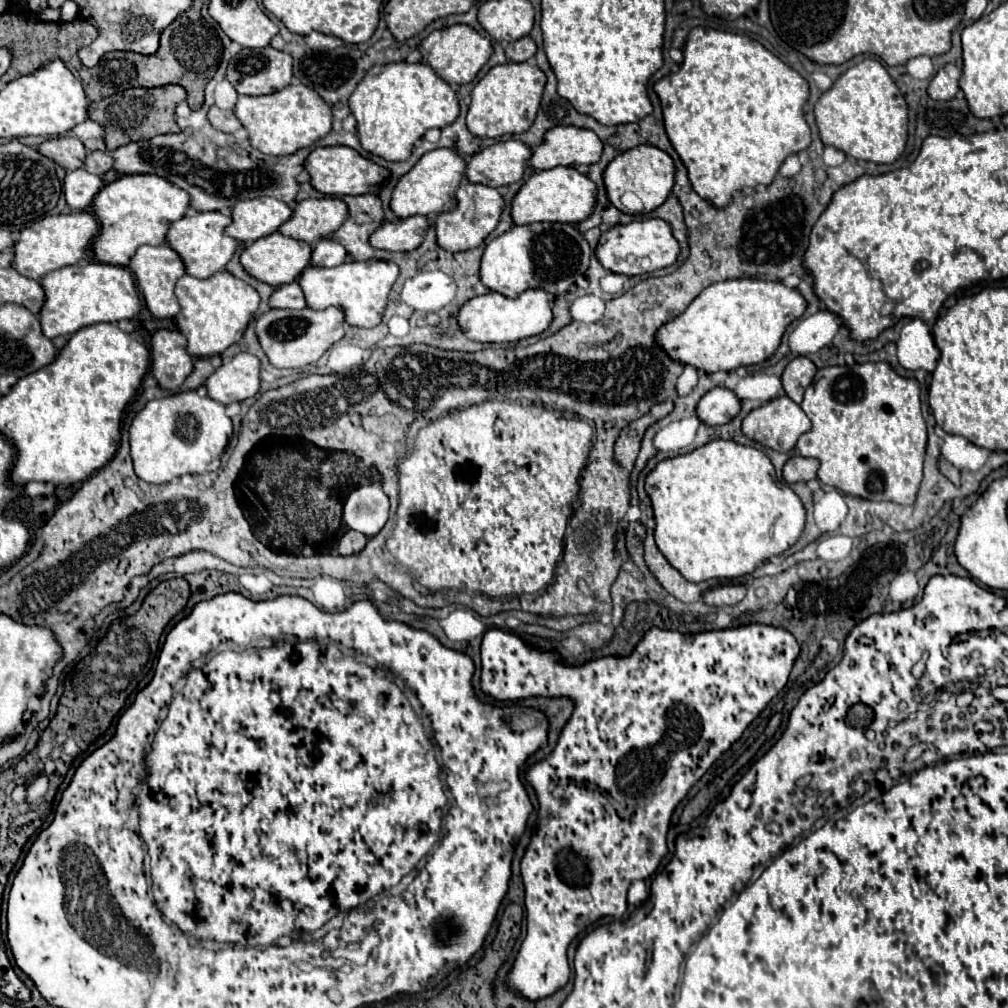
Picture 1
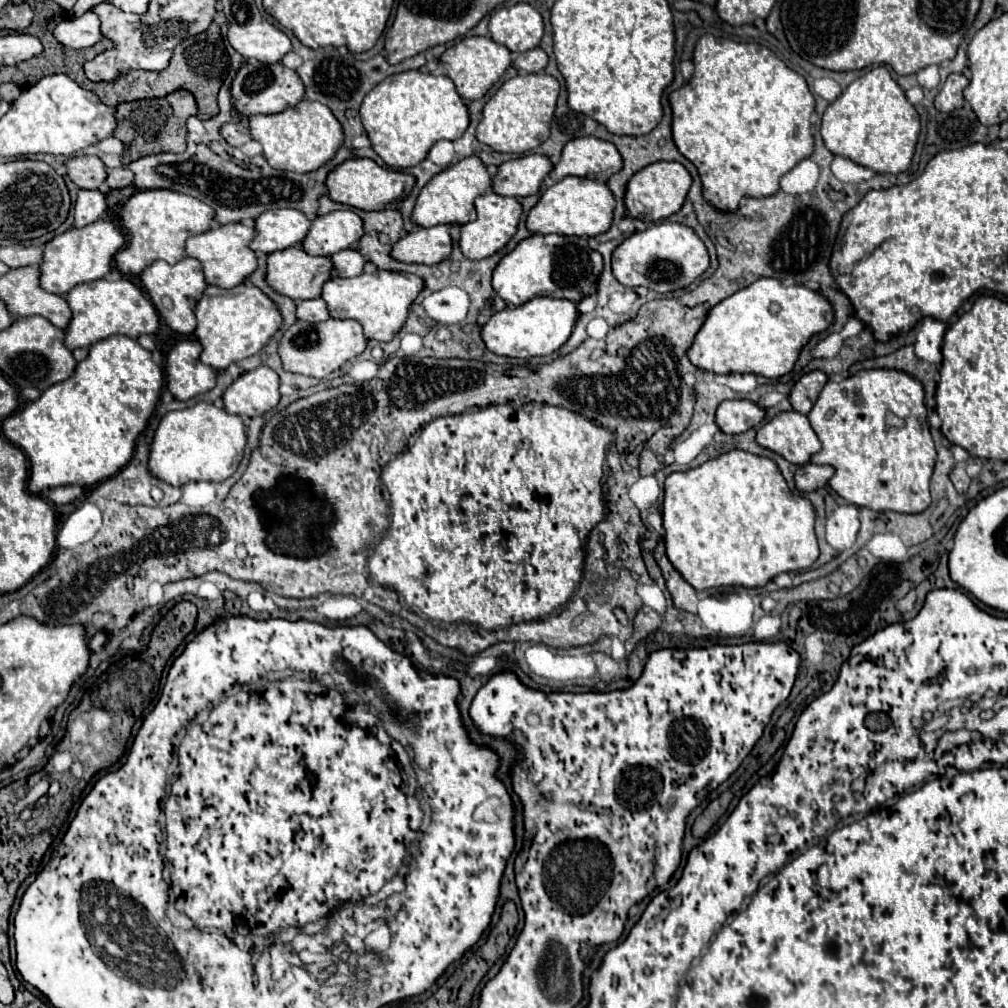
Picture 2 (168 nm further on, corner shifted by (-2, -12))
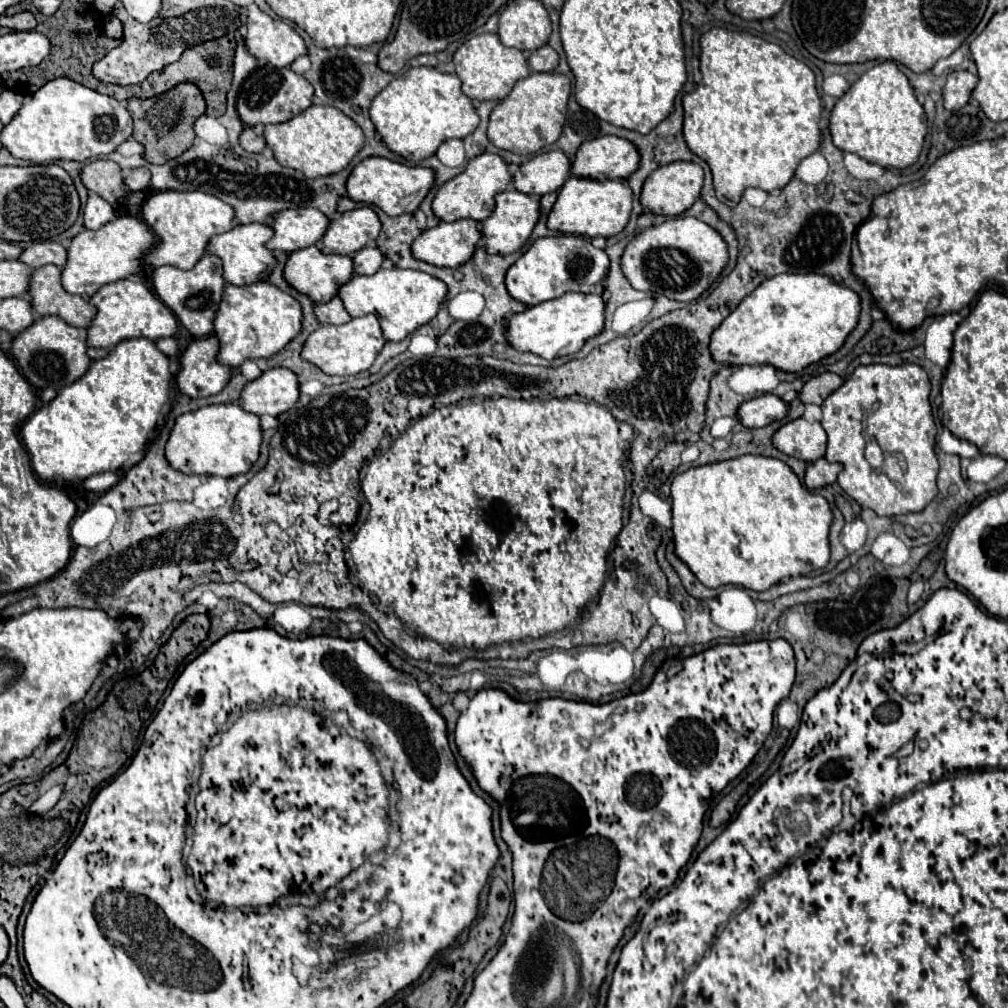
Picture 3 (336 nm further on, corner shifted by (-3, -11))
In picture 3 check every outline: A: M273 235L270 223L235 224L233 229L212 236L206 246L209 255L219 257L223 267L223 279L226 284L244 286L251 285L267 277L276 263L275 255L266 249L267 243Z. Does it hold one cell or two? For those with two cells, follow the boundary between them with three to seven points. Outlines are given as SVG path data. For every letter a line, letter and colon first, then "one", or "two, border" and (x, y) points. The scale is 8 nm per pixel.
A: one

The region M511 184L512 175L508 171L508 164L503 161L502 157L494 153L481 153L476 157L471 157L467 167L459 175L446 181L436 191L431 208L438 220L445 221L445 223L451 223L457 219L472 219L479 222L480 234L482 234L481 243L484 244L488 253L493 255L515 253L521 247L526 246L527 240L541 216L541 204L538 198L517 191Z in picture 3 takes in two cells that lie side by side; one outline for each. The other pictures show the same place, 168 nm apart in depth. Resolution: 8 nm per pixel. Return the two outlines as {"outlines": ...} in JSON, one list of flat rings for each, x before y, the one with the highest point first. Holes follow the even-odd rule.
{"outlines":[[[481,153,468,160,467,167,459,175,446,181,436,191,431,208,439,221,451,223,457,219,472,219,481,223,494,211,494,196,512,184,512,175,502,157,494,153]],[[509,186,505,191,495,195,494,200,494,211,490,217,480,223,481,243,486,247,486,251,493,255,515,253,521,247,526,246,527,240,541,216,541,204,538,198,517,191,514,186]]]}

